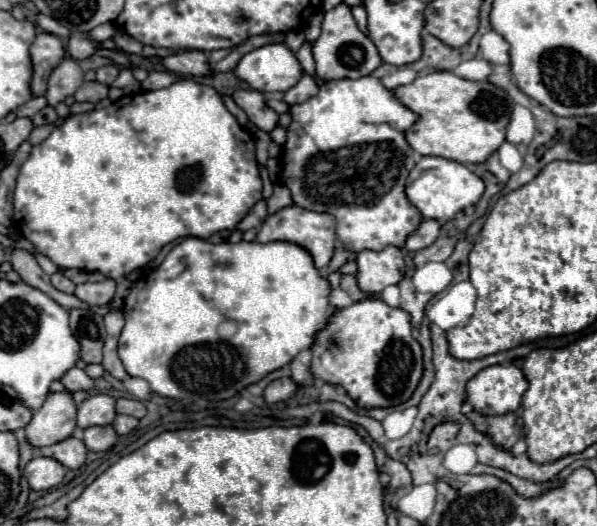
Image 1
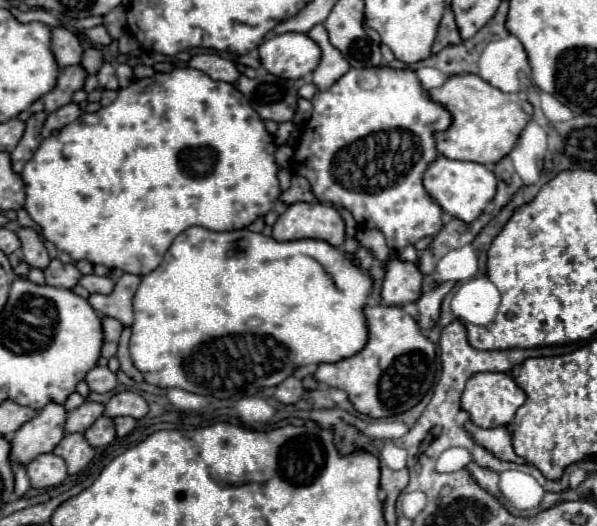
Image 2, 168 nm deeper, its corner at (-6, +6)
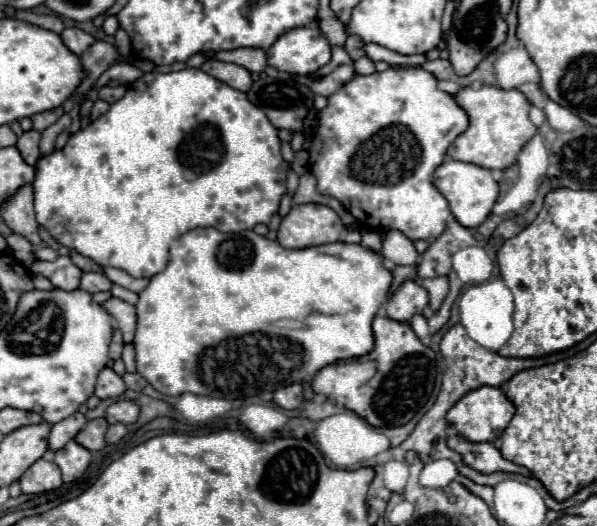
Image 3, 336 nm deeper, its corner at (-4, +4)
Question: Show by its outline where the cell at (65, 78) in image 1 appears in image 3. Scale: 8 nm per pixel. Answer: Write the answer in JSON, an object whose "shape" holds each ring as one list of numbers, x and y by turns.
{"shape":[[56,108,56,110,50,110,50,112,40,112,40,114,34,114,32,116,32,124,38,132,44,132,48,126,52,126,60,116,64,114,62,108]]}

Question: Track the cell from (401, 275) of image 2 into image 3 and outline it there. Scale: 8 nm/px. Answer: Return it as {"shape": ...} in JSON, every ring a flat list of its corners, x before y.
{"shape":[[408,280,408,282,404,282,404,284,398,288,398,292,388,300,388,304,386,304,386,316,392,318,392,320,396,320,396,322,410,322,414,314,422,314,424,306,428,306,428,292,426,292,418,282,410,282,410,280]]}

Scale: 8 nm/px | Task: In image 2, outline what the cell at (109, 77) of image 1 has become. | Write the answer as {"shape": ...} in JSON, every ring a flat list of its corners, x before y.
{"shape":[[104,62,102,68,98,70,98,82,100,88,108,90,118,90,118,78,116,78,116,68,110,62]]}

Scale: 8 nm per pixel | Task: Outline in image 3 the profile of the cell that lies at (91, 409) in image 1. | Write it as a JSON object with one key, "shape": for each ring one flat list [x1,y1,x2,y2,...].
{"shape":[[80,412,72,414,72,416,64,418,64,420,60,420,58,424,52,424,50,436,48,436,48,450,56,452,56,450,64,448,66,442,72,440,80,432,80,428,84,424,86,424,86,416,80,414]]}

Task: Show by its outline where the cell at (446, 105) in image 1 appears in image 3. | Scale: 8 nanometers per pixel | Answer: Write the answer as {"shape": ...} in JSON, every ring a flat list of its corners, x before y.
{"shape":[[482,86,480,90,464,88,454,94,456,102,468,112,470,126,462,132,450,146,448,156,462,162,472,162,476,166,488,170,506,170,512,166,524,148,524,144,538,132,538,128,530,122,530,102,518,90,502,90,496,86]]}

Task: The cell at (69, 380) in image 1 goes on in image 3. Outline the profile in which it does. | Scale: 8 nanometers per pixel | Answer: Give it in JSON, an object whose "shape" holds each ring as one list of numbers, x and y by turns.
{"shape":[[104,368,98,376,96,384,96,396,98,398,118,398,126,392,122,376,118,376,112,368]]}

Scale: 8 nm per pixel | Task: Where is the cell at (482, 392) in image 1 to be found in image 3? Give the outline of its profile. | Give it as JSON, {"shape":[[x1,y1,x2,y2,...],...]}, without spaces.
{"shape":[[482,386,476,388,468,394,464,394,446,414,446,420,450,426,454,426,458,430,458,434,462,438,466,438,468,442,494,442,496,438,500,438,500,434,504,432,504,428,508,426,508,422,512,420,516,408,514,404,506,398,506,394,500,388,492,388,492,386]]}

